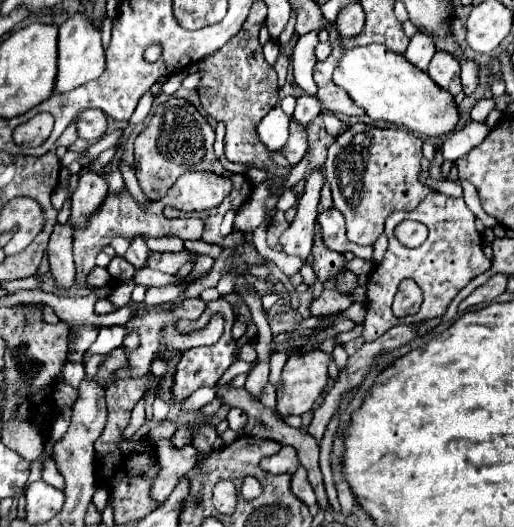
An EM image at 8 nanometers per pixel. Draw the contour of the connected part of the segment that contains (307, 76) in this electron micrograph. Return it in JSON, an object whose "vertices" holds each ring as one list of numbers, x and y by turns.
{"vertices":[[323,26,311,30,309,34,301,36,295,44,293,50,293,74,295,74,295,82,307,92,307,94,317,94,317,84,313,80,313,70,317,64,315,58,315,46,319,44,319,32,323,30]]}

